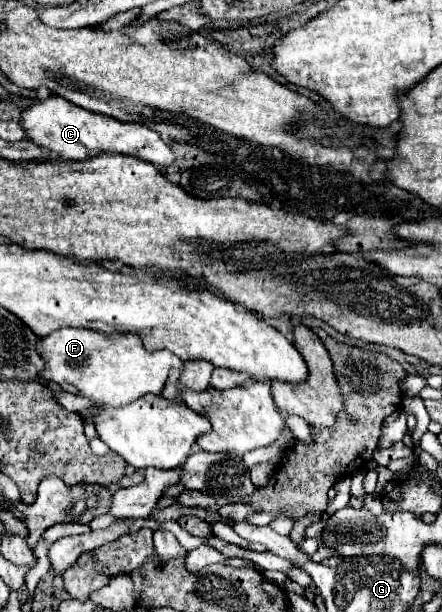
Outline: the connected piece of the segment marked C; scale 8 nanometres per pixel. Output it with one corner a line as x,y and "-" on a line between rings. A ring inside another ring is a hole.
56,94
38,102
36,106
22,110
20,124
26,130
28,138
32,138
32,142
46,146
48,150
68,160
84,160
84,158
94,158
100,152
112,152
112,154
124,154
124,156
146,160
156,168
166,168
176,162
174,152
160,138
156,130
150,130
144,124
116,122
114,118
80,110
80,106
72,106
72,102

